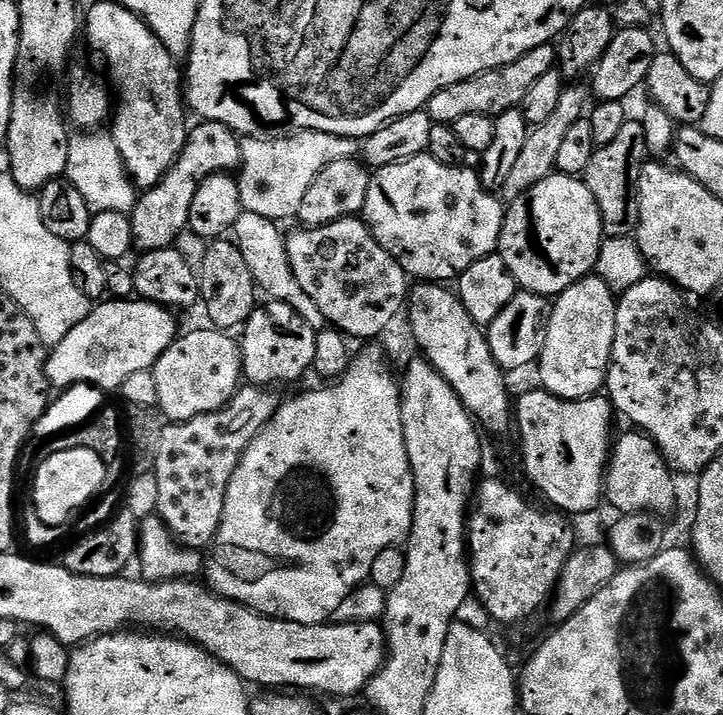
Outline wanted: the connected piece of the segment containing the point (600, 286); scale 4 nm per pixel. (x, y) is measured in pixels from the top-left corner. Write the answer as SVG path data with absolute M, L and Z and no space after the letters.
M598 274L583 276L555 297L546 342L538 361L543 391L563 400L584 400L597 395L607 385L608 367L612 362L612 347L616 338L616 302L612 288L606 286Z

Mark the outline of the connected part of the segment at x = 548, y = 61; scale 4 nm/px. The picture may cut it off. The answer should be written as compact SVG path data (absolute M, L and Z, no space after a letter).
M555 43L534 46L534 50L522 54L522 58L518 58L506 66L486 70L474 78L466 78L462 82L454 82L450 86L438 90L438 94L434 94L434 98L428 100L426 111L433 124L454 126L458 122L458 118L462 118L466 114L486 114L495 118L506 110L520 108L526 94L530 94L530 90L545 74L553 72L557 64L558 48Z

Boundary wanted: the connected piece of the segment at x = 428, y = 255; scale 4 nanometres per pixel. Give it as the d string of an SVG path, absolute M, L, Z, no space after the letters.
M425 154L377 168L371 173L371 178L362 219L376 241L399 262L409 277L420 282L452 282L470 270L474 262L499 249L506 208L500 205L499 195L484 187L479 171L472 169L471 172L468 166L442 166L442 162Z

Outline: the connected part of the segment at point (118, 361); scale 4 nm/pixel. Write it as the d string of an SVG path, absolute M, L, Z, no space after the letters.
M108 298L103 302L97 303L100 304L91 309L86 318L82 318L82 322L78 322L78 326L74 326L74 330L70 330L70 334L66 334L66 338L62 338L60 344L55 345L51 349L50 355L48 357L48 378L53 385L57 384L57 389L67 390L72 387L74 384L90 384L101 390L119 390L122 385L126 382L126 378L130 378L130 374L138 374L138 370L151 370L155 368L158 358L178 339L178 331L176 332L176 320L174 317L173 309L164 308L161 304L152 304L149 300L142 300L139 298L131 299L115 299Z

